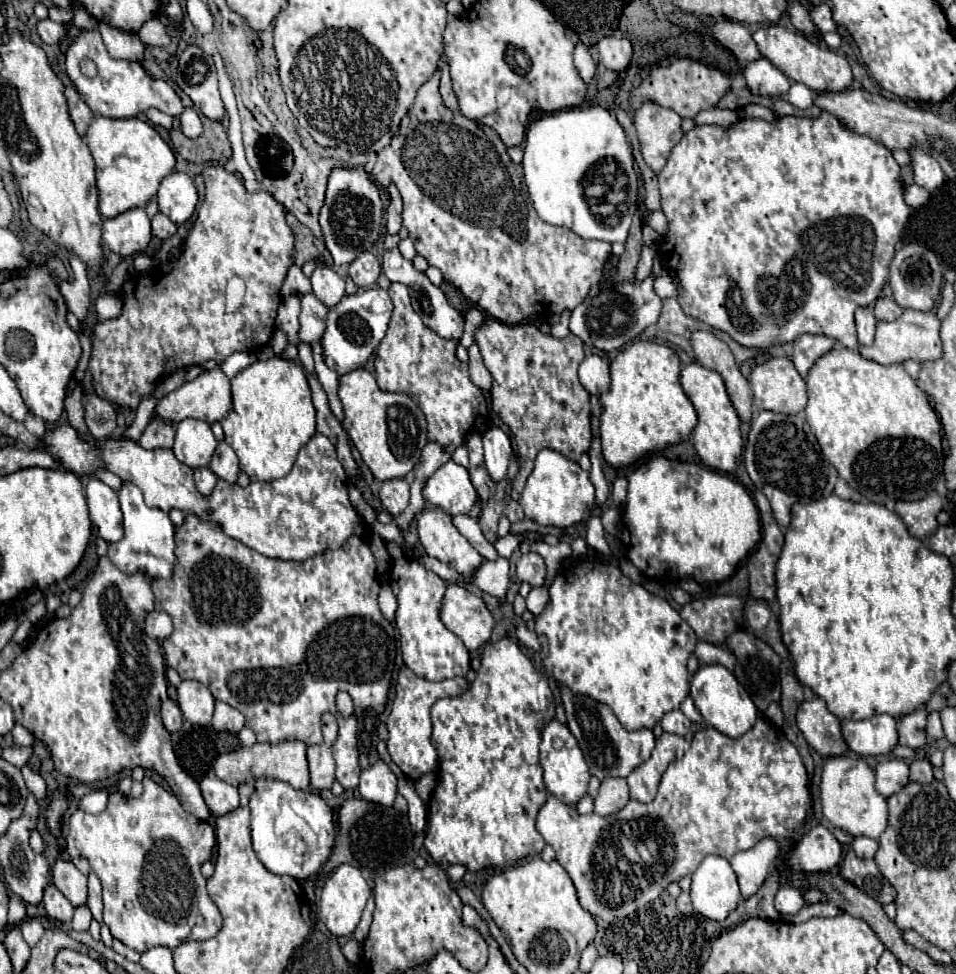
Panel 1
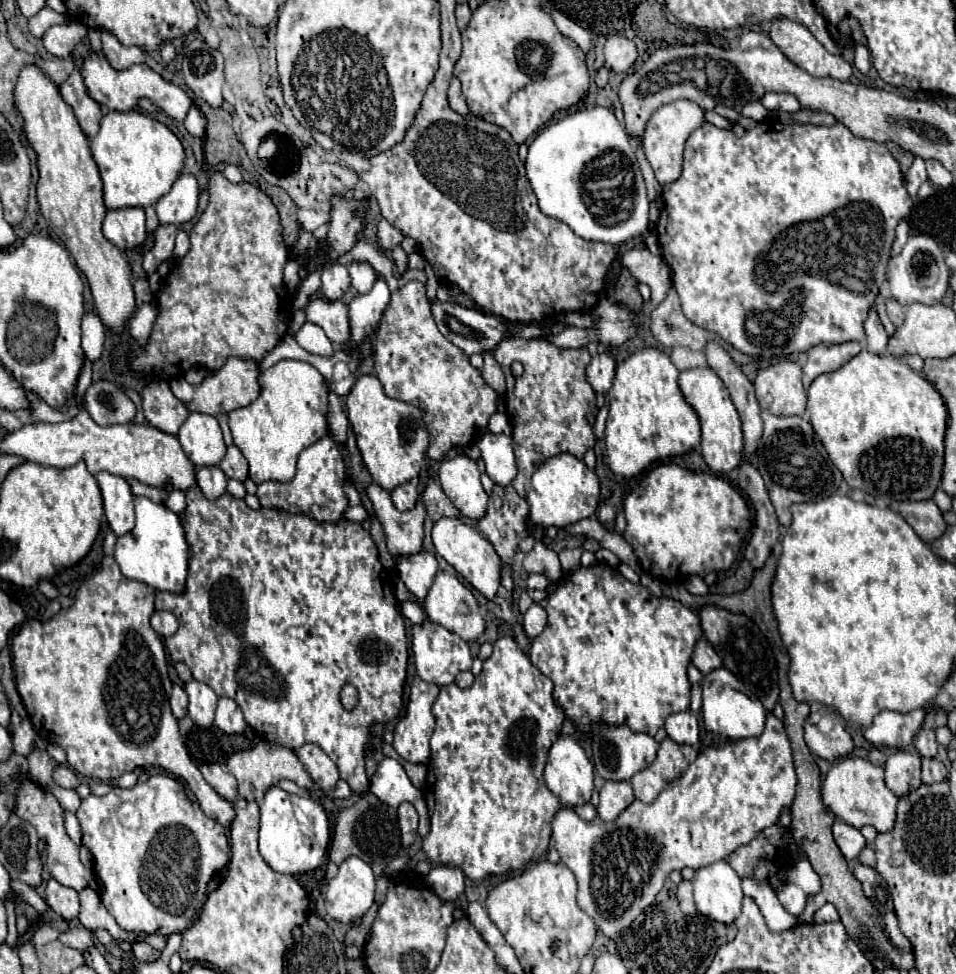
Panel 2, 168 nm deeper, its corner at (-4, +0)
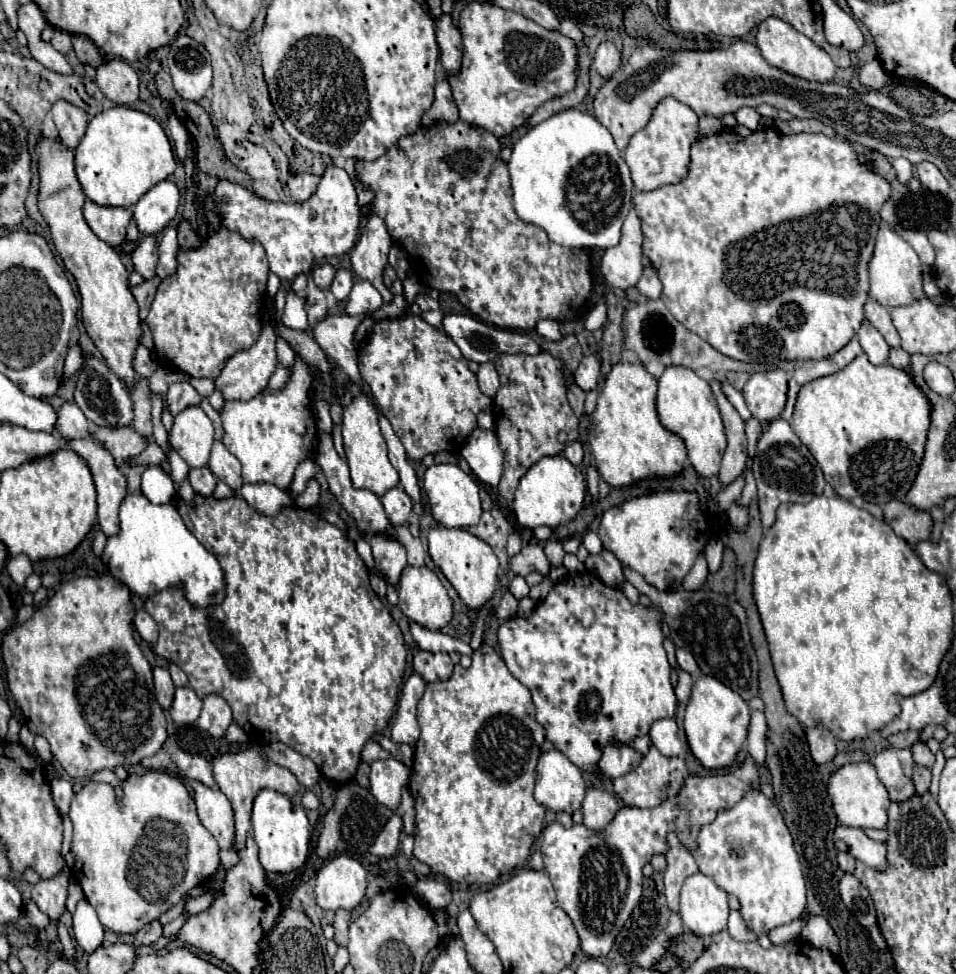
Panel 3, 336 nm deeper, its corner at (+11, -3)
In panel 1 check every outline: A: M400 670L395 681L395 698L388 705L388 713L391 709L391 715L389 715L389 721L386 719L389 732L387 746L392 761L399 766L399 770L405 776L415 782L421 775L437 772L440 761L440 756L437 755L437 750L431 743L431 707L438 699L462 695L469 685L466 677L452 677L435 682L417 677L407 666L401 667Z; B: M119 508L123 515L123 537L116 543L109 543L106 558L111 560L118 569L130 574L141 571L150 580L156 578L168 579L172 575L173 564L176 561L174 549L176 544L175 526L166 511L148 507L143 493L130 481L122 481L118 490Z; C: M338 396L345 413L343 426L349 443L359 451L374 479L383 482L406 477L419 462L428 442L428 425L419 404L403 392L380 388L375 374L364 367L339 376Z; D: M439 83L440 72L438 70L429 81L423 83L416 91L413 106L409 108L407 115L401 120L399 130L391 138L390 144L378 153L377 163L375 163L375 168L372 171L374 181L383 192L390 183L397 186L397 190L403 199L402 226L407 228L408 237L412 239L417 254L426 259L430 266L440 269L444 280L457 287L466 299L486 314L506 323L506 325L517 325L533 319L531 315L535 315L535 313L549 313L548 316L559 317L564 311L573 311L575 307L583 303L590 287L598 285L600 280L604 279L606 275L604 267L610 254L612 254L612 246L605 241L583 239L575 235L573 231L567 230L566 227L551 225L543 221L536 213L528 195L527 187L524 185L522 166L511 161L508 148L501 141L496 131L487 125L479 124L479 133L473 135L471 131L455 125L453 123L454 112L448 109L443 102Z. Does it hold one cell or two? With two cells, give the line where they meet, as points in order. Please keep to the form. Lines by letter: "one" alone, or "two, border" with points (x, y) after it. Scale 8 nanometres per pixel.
A: one
B: one
C: one
D: one

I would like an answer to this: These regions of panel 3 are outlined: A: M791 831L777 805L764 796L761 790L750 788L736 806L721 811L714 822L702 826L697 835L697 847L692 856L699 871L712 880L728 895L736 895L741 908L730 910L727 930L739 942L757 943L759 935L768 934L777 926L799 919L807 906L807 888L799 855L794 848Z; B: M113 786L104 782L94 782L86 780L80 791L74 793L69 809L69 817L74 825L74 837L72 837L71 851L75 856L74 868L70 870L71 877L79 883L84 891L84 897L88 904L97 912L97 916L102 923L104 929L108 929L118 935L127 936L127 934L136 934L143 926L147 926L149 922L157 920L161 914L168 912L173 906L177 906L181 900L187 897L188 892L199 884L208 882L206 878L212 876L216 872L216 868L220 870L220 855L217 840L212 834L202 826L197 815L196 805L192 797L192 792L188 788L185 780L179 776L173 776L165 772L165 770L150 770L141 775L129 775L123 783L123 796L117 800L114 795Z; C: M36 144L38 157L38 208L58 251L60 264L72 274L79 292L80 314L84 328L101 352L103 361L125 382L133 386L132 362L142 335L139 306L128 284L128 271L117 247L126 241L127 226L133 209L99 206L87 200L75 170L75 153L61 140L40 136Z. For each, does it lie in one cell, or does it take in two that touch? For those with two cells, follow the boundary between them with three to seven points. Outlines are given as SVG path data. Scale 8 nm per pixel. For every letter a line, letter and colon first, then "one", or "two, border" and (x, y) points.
A: two, border (738, 909), (745, 923), (758, 935)
B: one
C: two, border (87, 200), (82, 208), (83, 219), (101, 239), (116, 248)

